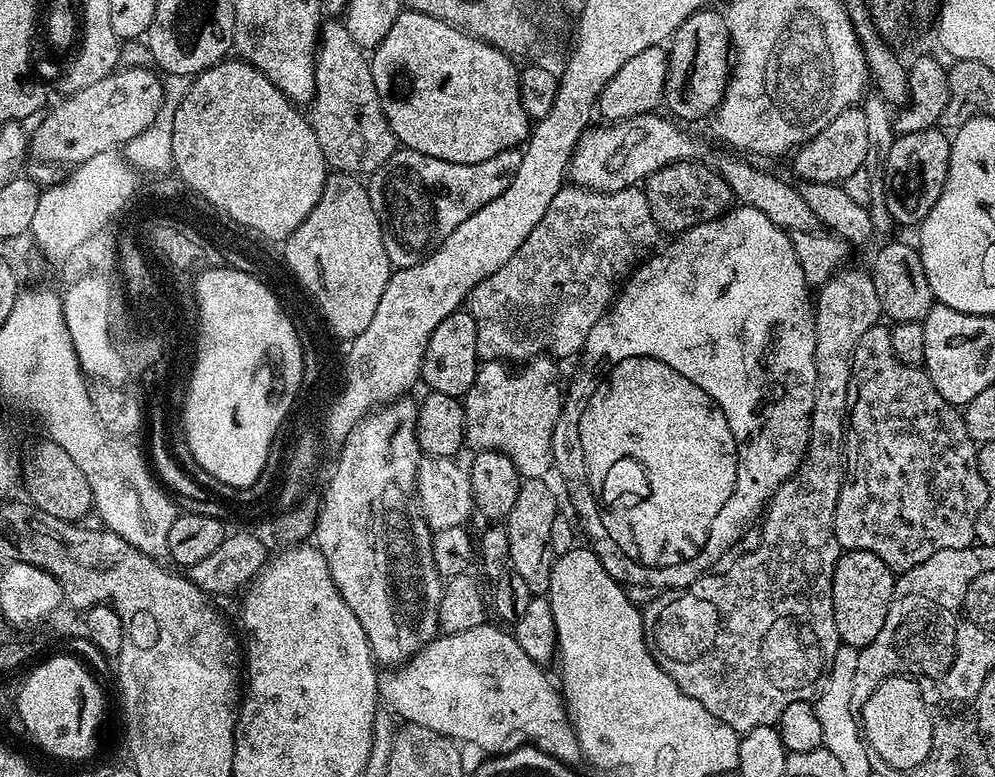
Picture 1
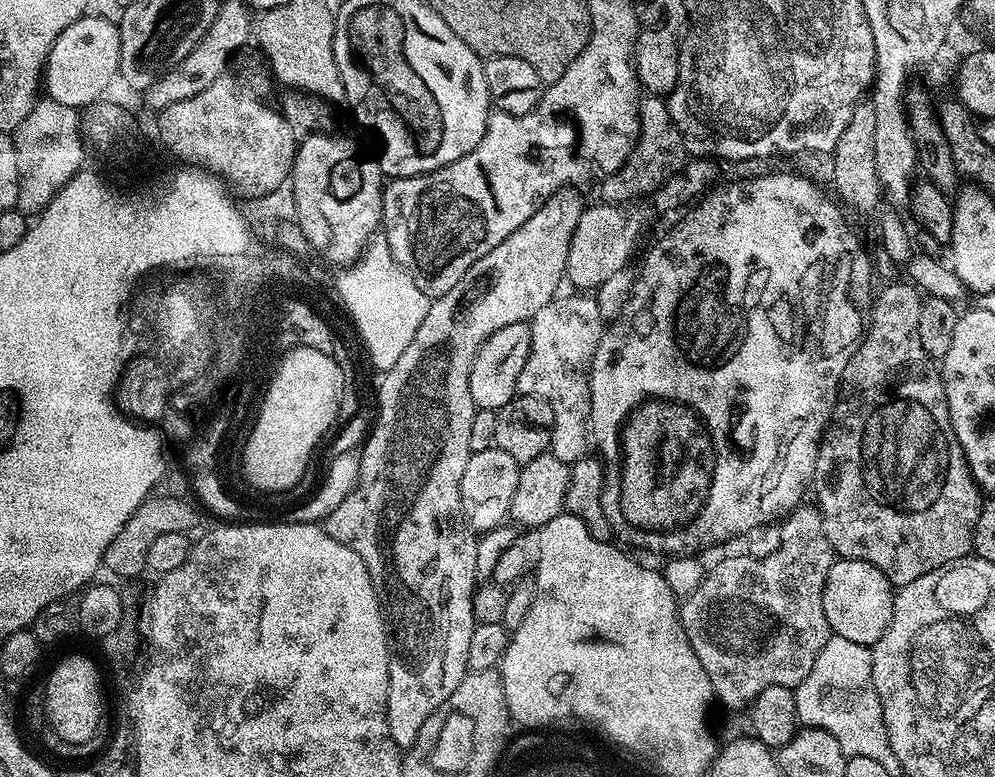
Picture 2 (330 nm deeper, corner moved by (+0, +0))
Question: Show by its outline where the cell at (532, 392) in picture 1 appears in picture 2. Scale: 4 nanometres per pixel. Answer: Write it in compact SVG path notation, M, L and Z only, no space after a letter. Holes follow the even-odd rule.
M592 294L557 295L531 320L532 333L528 343L528 356L518 374L517 393L521 396L537 396L550 402L554 410L552 447L554 458L571 466L587 457L590 448L586 444L588 419L590 418L590 382L588 372L592 368L594 350L606 327L604 312Z

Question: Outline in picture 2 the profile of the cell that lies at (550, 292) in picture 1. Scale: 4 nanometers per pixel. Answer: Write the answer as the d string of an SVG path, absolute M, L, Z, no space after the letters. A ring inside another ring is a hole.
M645 95L640 106L640 136L632 147L628 161L613 176L603 181L603 199L608 202L628 202L624 200L636 200L644 195L647 197L666 183L685 163L684 139L668 109L667 99L663 96Z

